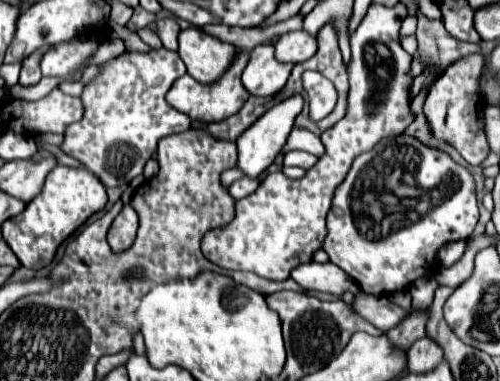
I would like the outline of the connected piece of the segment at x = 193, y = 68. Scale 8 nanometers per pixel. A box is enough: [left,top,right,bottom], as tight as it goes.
[179,27,237,85]

